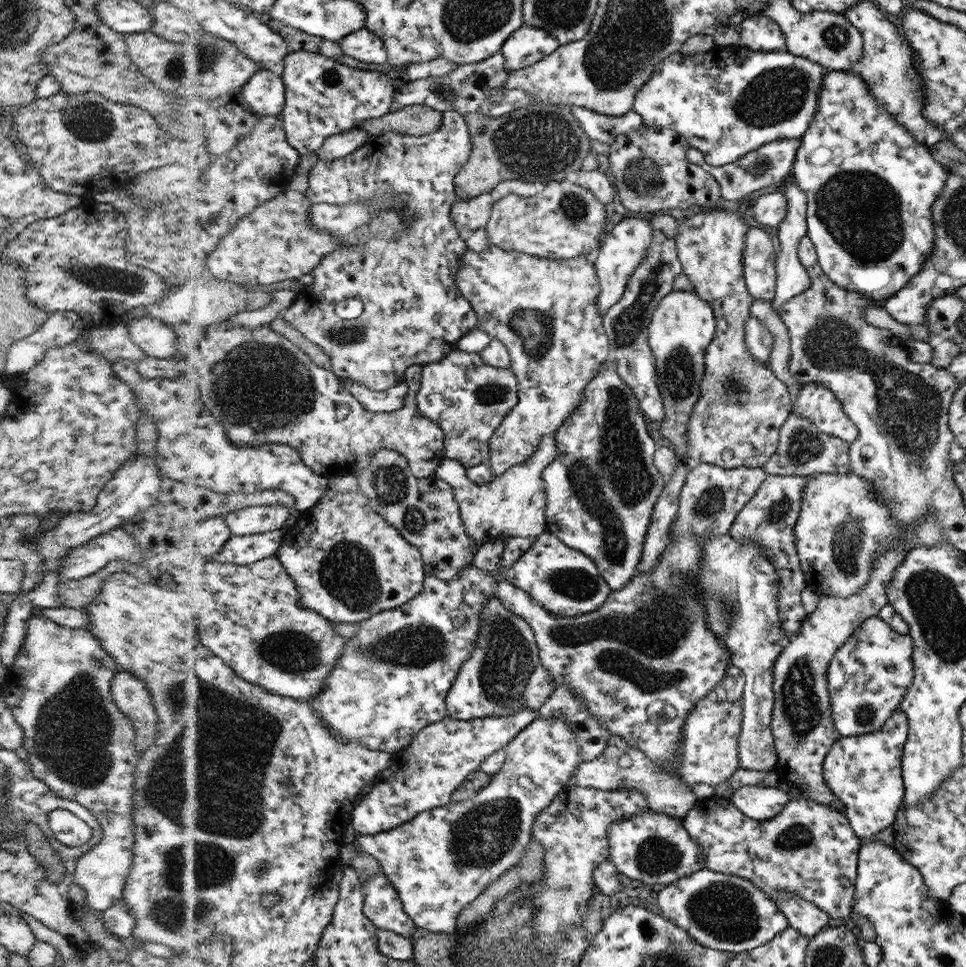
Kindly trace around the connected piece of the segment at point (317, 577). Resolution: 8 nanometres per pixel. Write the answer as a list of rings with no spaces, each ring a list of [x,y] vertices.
[[[327,491],[325,496],[312,509],[301,513],[298,521],[285,532],[284,541],[278,555],[281,562],[286,566],[288,573],[296,580],[305,606],[317,611],[330,621],[361,623],[380,612],[400,608],[425,590],[424,582],[427,578],[427,570],[425,570],[425,560],[423,559],[422,551],[417,546],[409,543],[408,539],[400,533],[400,530],[397,530],[382,514],[379,514],[370,505],[370,500],[361,494],[360,491],[349,491],[346,493]]]

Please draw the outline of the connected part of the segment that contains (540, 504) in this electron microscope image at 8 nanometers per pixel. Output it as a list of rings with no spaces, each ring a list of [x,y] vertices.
[[[547,434],[537,442],[537,452],[531,454],[522,463],[513,465],[497,478],[487,484],[477,486],[469,482],[466,467],[459,461],[444,457],[437,465],[434,476],[449,484],[456,501],[459,503],[460,517],[463,519],[465,531],[473,538],[471,552],[484,543],[499,540],[501,534],[511,537],[534,538],[544,531],[544,510],[546,492],[544,491],[541,472],[547,463],[559,456],[552,434]]]

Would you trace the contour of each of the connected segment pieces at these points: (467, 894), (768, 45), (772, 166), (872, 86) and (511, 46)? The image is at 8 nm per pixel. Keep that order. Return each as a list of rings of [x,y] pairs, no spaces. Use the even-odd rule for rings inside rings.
[[[559,715],[555,718],[545,718],[535,716],[535,718],[525,725],[525,728],[520,733],[516,734],[515,738],[512,738],[507,745],[504,746],[506,754],[505,762],[503,766],[490,776],[490,781],[479,791],[475,792],[469,799],[450,801],[445,806],[437,807],[436,809],[419,813],[412,821],[406,822],[404,825],[391,829],[387,832],[380,832],[379,834],[366,835],[359,833],[356,839],[350,845],[344,845],[341,849],[342,862],[344,866],[350,866],[350,859],[358,854],[358,850],[364,850],[367,854],[374,856],[384,868],[384,873],[390,880],[392,885],[396,887],[397,893],[400,895],[400,900],[404,904],[404,910],[409,914],[409,917],[416,923],[416,926],[423,930],[427,930],[433,933],[454,933],[455,932],[455,918],[457,913],[461,912],[469,902],[477,899],[477,896],[485,890],[500,874],[503,874],[505,870],[511,868],[523,854],[525,845],[532,840],[532,822],[537,813],[545,809],[549,802],[556,794],[567,786],[570,778],[574,776],[576,766],[580,764],[581,757],[578,754],[578,740],[574,735],[573,730],[566,723],[566,720]]]
[[[756,13],[742,21],[739,42],[741,47],[761,52],[773,52],[785,50],[785,44],[784,35],[781,34],[780,27],[773,22],[773,19]]]
[[[798,138],[769,142],[761,145],[759,149],[753,149],[752,152],[744,154],[739,160],[721,166],[711,166],[706,163],[701,151],[693,148],[688,150],[686,158],[716,179],[721,191],[721,198],[740,200],[743,196],[747,196],[755,190],[761,190],[761,188],[767,188],[767,186],[779,186],[783,182],[783,178],[789,174],[789,170],[792,170],[792,164],[795,161],[796,150],[799,145]]]
[[[857,2],[857,6],[851,6],[841,13],[853,26],[863,35],[864,54],[847,72],[859,76],[870,93],[878,100],[878,103],[885,107],[890,115],[901,125],[909,130],[917,142],[925,144],[928,148],[944,140],[944,132],[938,124],[929,122],[922,114],[923,81],[915,73],[912,62],[912,50],[908,41],[897,33],[895,21],[871,2]]]
[[[525,25],[505,40],[500,51],[504,55],[505,70],[521,70],[551,54],[558,46],[558,40],[544,30]]]

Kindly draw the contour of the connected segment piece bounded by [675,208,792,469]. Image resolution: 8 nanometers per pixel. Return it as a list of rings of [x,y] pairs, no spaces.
[[[722,208],[693,214],[678,222],[676,233],[676,254],[684,275],[694,286],[694,293],[709,306],[714,306],[716,314],[716,336],[712,338],[704,354],[704,376],[700,382],[700,398],[693,405],[685,433],[689,464],[705,463],[732,469],[737,467],[760,467],[776,453],[779,445],[780,427],[792,411],[792,393],[785,383],[773,374],[767,363],[756,361],[750,355],[744,340],[744,325],[751,316],[752,300],[744,285],[742,273],[742,248],[747,226],[739,212],[727,212]]]

